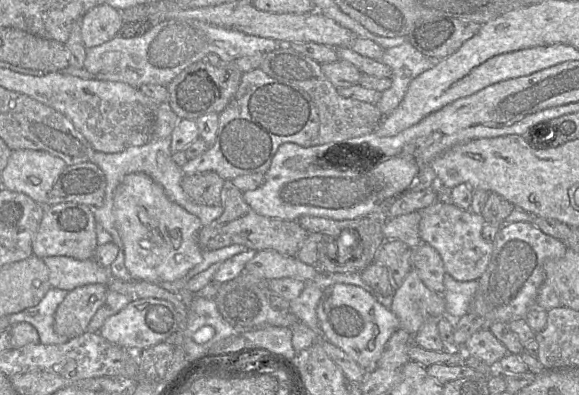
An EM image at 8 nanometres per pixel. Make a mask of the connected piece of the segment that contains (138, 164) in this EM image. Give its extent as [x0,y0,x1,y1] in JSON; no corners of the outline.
[90,137,222,247]

